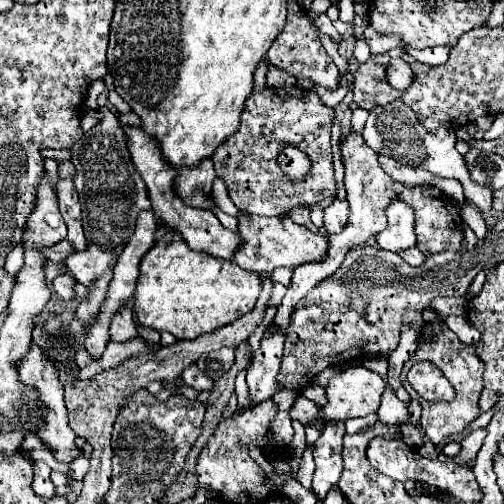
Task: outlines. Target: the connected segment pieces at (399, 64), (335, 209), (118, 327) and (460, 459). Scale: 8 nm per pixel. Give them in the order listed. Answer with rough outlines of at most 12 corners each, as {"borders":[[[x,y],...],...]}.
{"borders":[[[392,58],[386,66],[389,83],[406,90],[414,78],[410,64]],[[336,198],[324,210],[326,234],[348,222],[348,202]],[[124,306],[112,318],[112,342],[138,338],[134,314]],[[486,428],[474,430],[464,442],[458,456],[450,458],[456,464],[474,462]]]}

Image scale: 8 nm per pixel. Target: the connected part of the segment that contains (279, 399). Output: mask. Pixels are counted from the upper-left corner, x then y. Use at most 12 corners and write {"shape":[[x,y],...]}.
{"shape":[[282,388],[272,402],[278,410],[290,410],[296,392]]}

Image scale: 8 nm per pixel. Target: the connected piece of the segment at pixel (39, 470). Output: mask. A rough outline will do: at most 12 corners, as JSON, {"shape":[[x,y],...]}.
{"shape":[[44,462],[34,464],[32,488],[44,498],[56,496],[52,470]]}

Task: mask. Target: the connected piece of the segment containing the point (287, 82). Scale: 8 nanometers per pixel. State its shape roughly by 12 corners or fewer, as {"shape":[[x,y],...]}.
{"shape":[[270,66],[266,84],[274,88],[292,88],[296,78]]}

